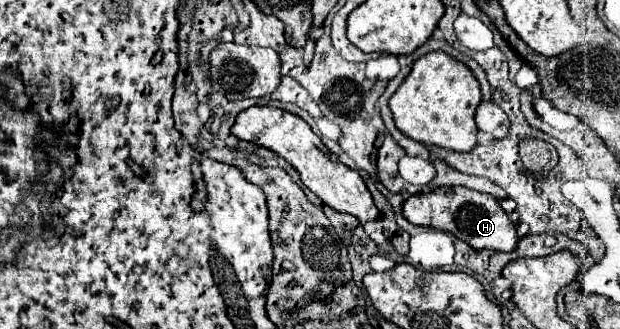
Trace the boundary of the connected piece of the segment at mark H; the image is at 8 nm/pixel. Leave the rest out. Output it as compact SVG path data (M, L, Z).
M439 187L429 193L419 193L403 203L403 215L413 225L433 227L455 235L473 249L513 251L519 243L517 229L509 215L501 209L499 201L487 193L479 193L465 187Z

